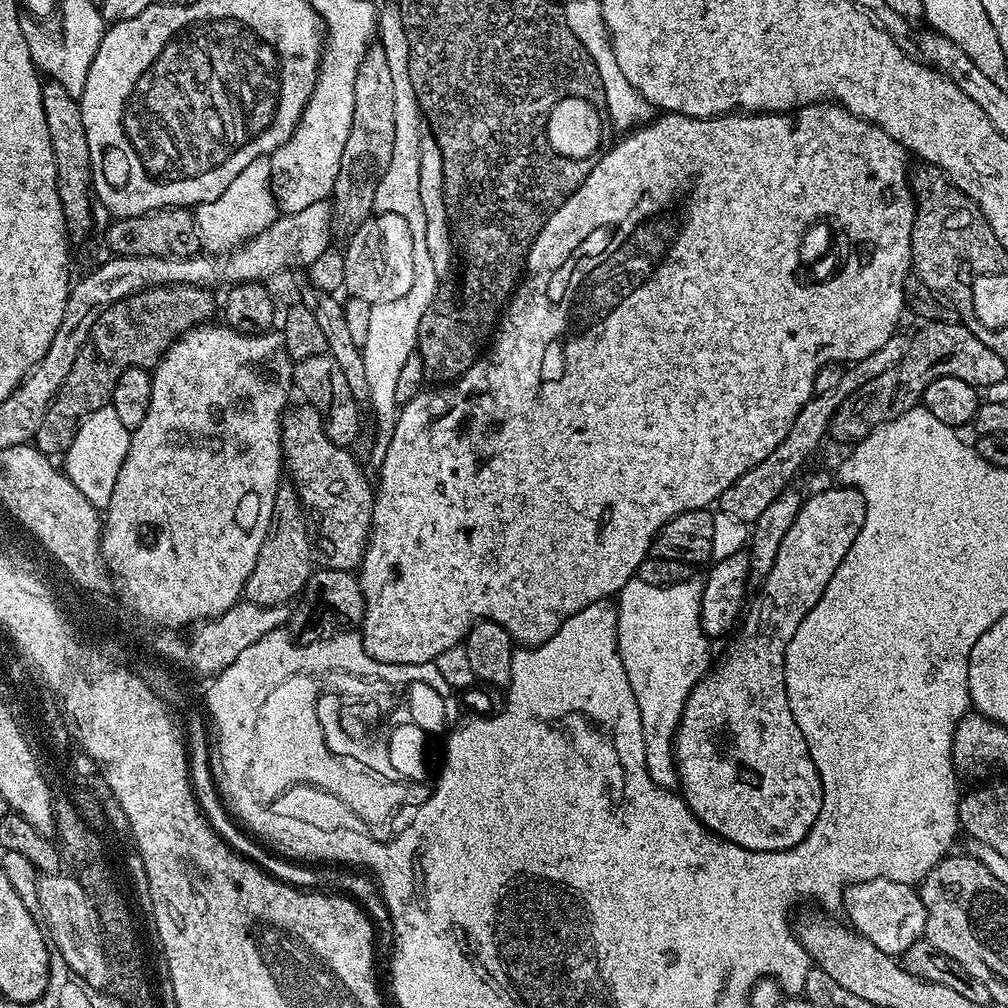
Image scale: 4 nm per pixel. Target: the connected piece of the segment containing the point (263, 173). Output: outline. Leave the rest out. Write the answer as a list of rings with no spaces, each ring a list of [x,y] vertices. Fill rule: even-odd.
[[[267,156],[254,158],[214,202],[206,202],[195,209],[196,226],[201,241],[208,244],[228,244],[239,246],[245,240],[252,240],[262,230],[266,230],[276,221],[278,209],[276,195],[272,193],[272,179],[270,178],[270,159]]]

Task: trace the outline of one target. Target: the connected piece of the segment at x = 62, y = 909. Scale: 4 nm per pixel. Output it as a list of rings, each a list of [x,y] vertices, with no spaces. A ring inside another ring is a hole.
[[[59,872],[54,875],[41,875],[37,879],[37,905],[40,904],[45,922],[46,930],[59,957],[64,961],[77,981],[83,982],[89,988],[97,990],[107,989],[105,981],[104,959],[100,955],[100,947],[95,944],[95,937],[92,936],[92,916],[89,915],[88,907],[85,907],[84,898],[87,893],[84,891],[75,875]]]

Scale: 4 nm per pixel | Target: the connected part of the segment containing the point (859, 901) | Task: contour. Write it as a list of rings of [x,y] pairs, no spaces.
[[[879,876],[866,882],[849,884],[844,890],[842,912],[848,915],[847,923],[855,928],[859,936],[874,942],[878,950],[897,958],[903,957],[914,942],[924,939],[926,906],[919,891],[903,880],[887,880],[885,876]]]

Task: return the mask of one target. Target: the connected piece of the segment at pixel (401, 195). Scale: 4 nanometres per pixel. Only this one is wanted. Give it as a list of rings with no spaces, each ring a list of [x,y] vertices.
[[[389,50],[386,54],[386,62],[390,62],[390,79],[394,81],[394,154],[390,154],[390,162],[386,174],[378,182],[378,190],[374,190],[374,209],[376,212],[389,212],[398,214],[398,218],[406,218],[406,222],[412,231],[414,238],[414,282],[402,298],[394,302],[382,302],[381,304],[372,305],[370,310],[370,330],[366,337],[366,342],[362,345],[364,361],[366,362],[366,382],[370,385],[368,391],[369,403],[372,404],[372,412],[378,418],[381,437],[391,436],[396,418],[398,415],[398,405],[394,398],[396,383],[398,382],[398,373],[401,372],[406,358],[410,358],[416,352],[416,339],[418,338],[418,326],[422,322],[422,314],[437,299],[436,296],[436,272],[438,265],[430,259],[430,250],[426,250],[426,214],[422,214],[422,198],[418,198],[418,169],[422,163],[422,150],[420,149],[420,120],[422,124],[422,113],[420,103],[414,94],[414,86],[410,82],[410,54],[407,50]]]

